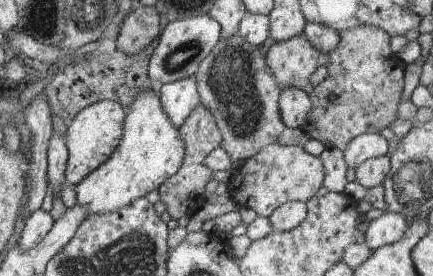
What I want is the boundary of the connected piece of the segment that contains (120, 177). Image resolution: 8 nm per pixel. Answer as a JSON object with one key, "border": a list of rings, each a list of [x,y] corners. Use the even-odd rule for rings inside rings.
{"border":[[[154,86],[153,90],[141,92],[133,104],[128,106],[120,143],[107,162],[98,166],[80,183],[76,184],[74,187],[76,202],[86,210],[87,215],[104,215],[118,211],[124,206],[131,204],[134,200],[145,197],[151,190],[159,188],[163,182],[170,176],[173,176],[182,165],[184,154],[184,142],[179,128],[173,126],[173,123],[166,115],[158,88]]]}

